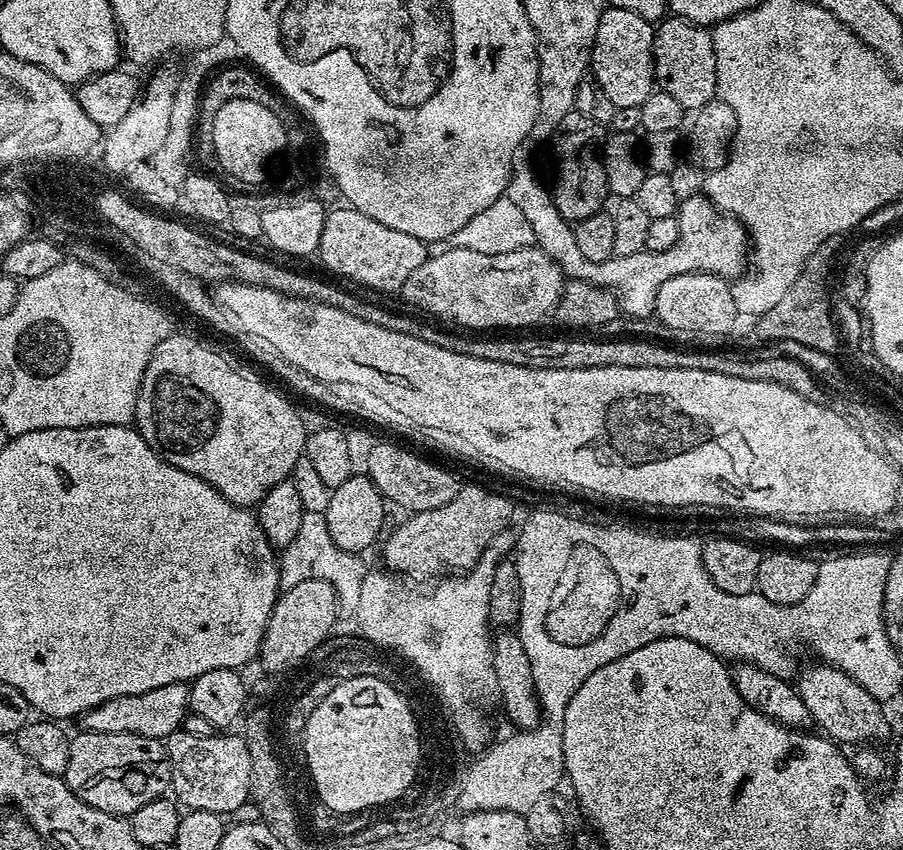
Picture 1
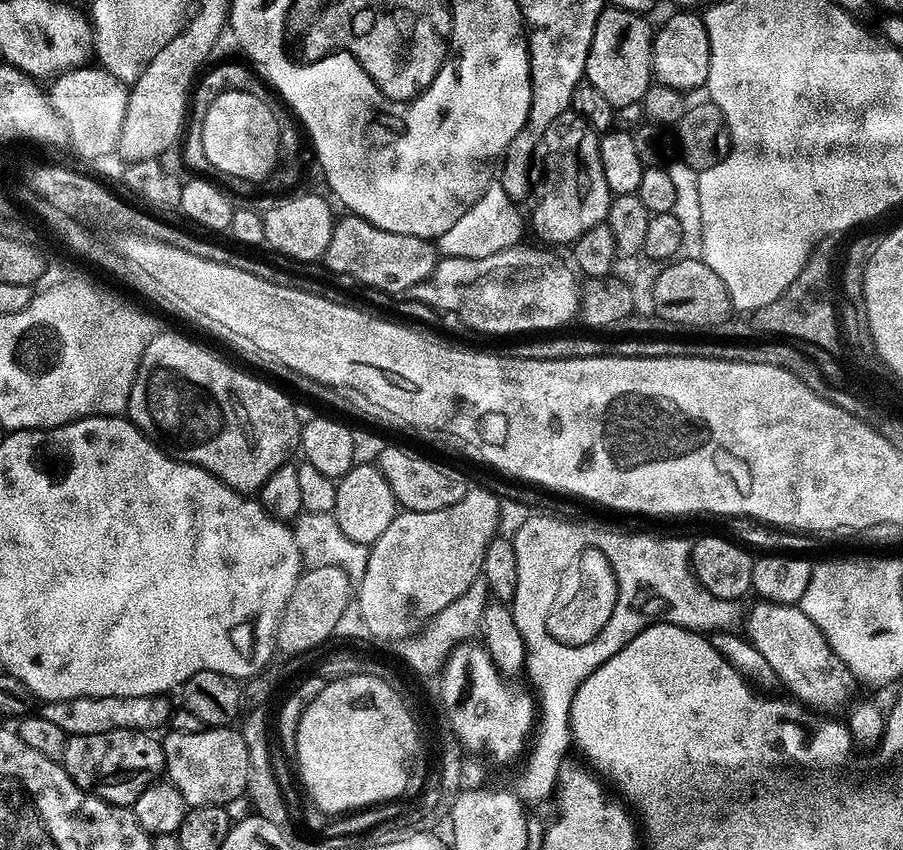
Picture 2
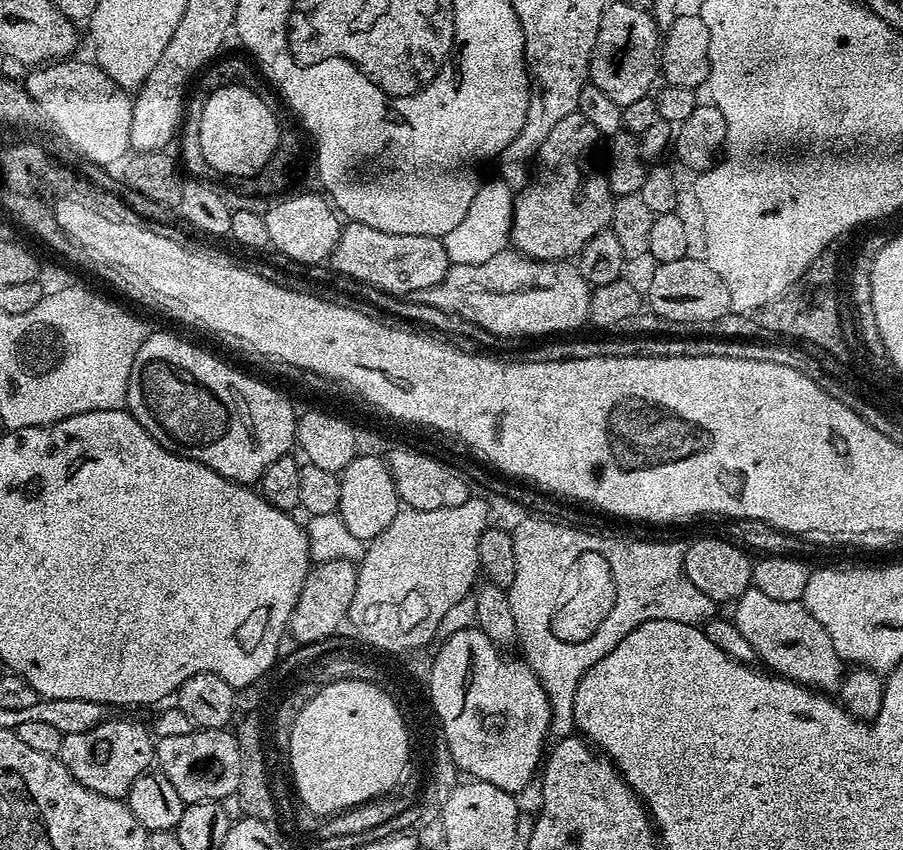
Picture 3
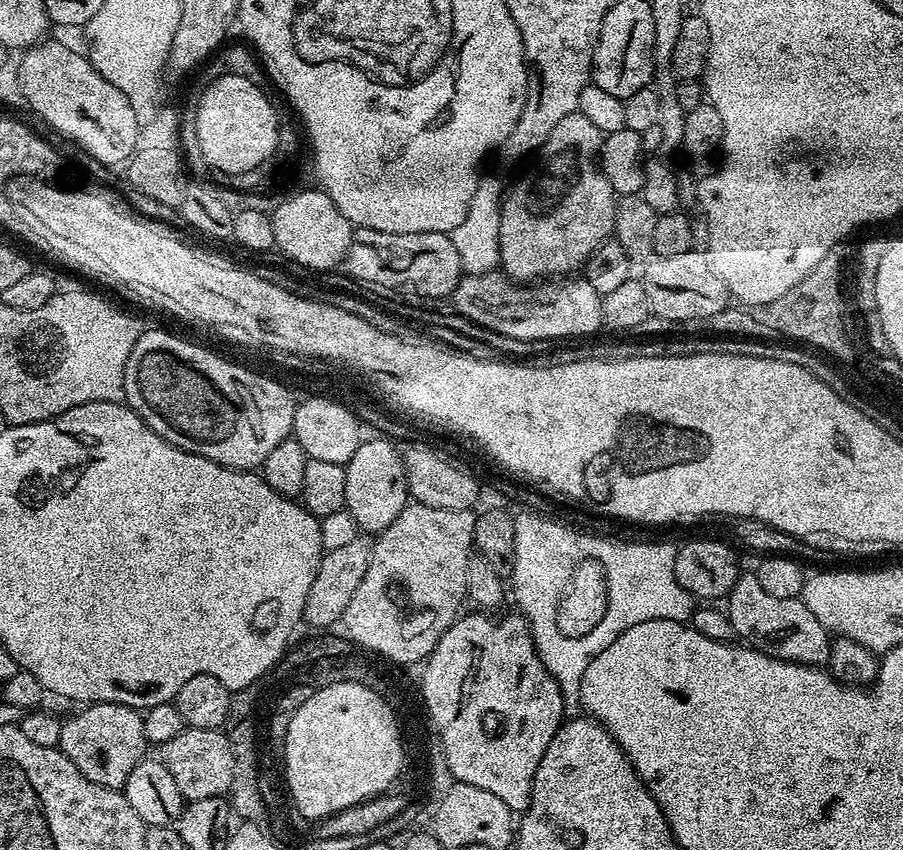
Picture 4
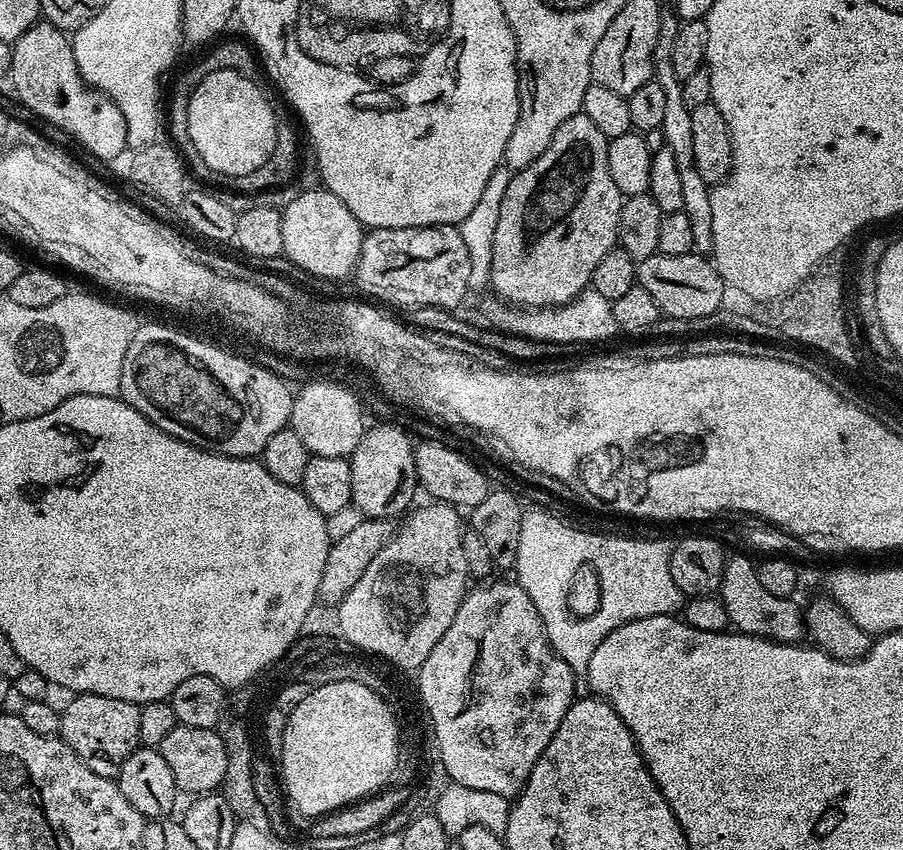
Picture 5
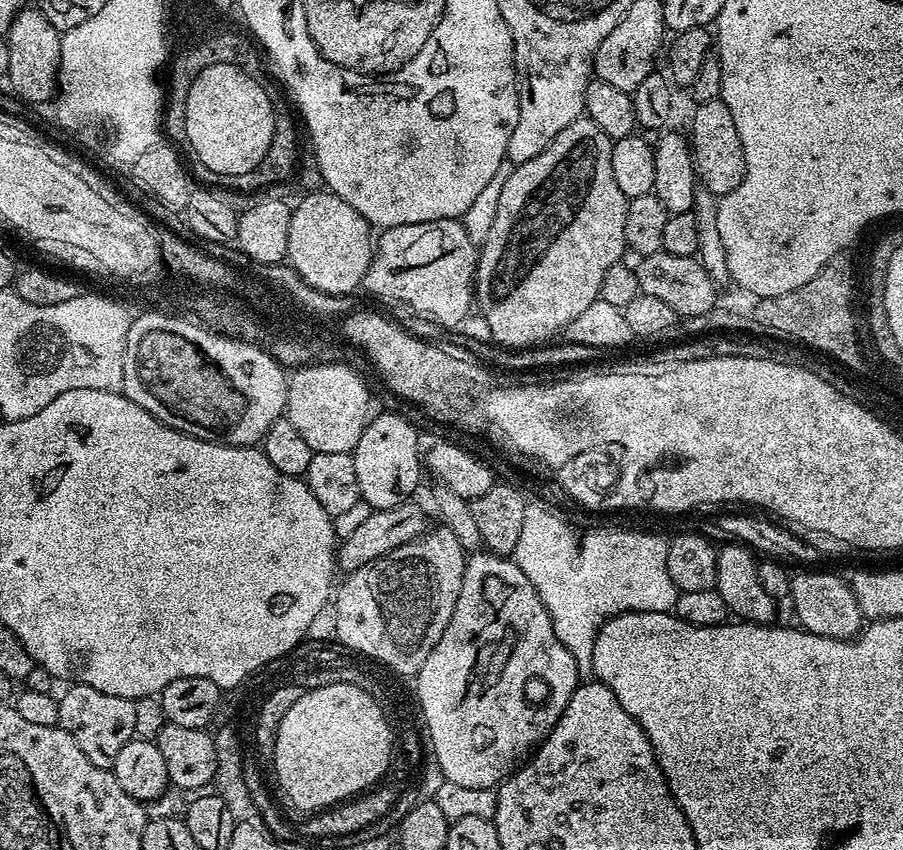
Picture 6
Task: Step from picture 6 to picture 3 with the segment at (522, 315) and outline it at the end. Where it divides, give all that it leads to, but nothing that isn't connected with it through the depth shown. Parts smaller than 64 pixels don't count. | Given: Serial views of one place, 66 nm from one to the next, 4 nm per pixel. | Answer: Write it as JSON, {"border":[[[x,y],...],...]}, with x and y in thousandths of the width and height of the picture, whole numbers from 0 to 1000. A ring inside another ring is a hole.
{"border":[[[639,131],[627,134],[622,144],[614,144],[609,158],[605,158],[605,167],[600,167],[591,188],[591,201],[567,241],[565,287],[577,301],[586,301],[588,306],[629,306],[641,299],[653,280],[677,265],[680,232],[673,221],[672,206],[666,194],[664,198],[660,194],[660,165],[662,156],[658,148]]]}

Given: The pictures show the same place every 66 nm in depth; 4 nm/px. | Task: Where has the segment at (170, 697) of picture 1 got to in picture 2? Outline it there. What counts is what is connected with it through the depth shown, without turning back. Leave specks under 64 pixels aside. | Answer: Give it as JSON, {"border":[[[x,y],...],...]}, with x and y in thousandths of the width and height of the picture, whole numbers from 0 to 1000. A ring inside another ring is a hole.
{"border":[[[185,818],[181,819],[154,819],[153,821],[80,821],[78,824],[59,824],[50,827],[47,841],[51,849],[60,849],[64,859],[69,859],[76,866],[90,866],[91,864],[117,864],[125,856],[135,859],[148,859],[150,861],[172,862],[172,856],[177,856],[190,846],[193,829],[186,825]]]}

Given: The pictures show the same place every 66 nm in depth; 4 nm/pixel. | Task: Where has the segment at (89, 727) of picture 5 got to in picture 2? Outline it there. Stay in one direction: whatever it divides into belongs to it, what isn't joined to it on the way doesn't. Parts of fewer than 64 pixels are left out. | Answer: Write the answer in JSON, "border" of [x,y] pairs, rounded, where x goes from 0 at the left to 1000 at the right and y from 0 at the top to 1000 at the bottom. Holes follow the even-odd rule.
{"border":[[[125,856],[117,864],[76,866],[69,898],[86,926],[101,929],[118,946],[145,948],[182,908],[182,878],[172,865]]]}

